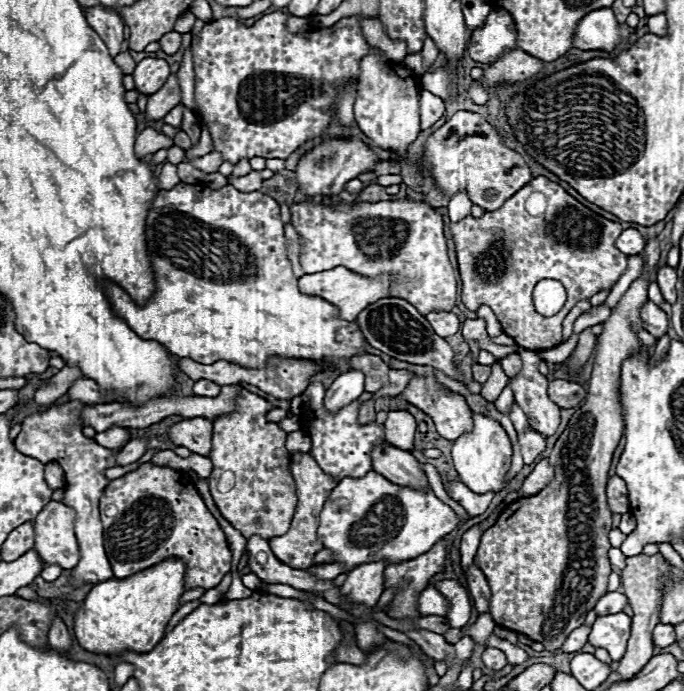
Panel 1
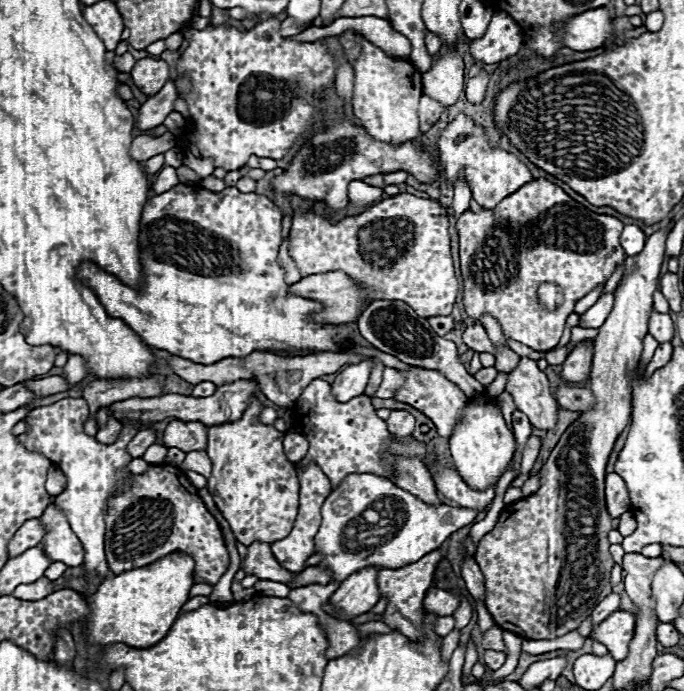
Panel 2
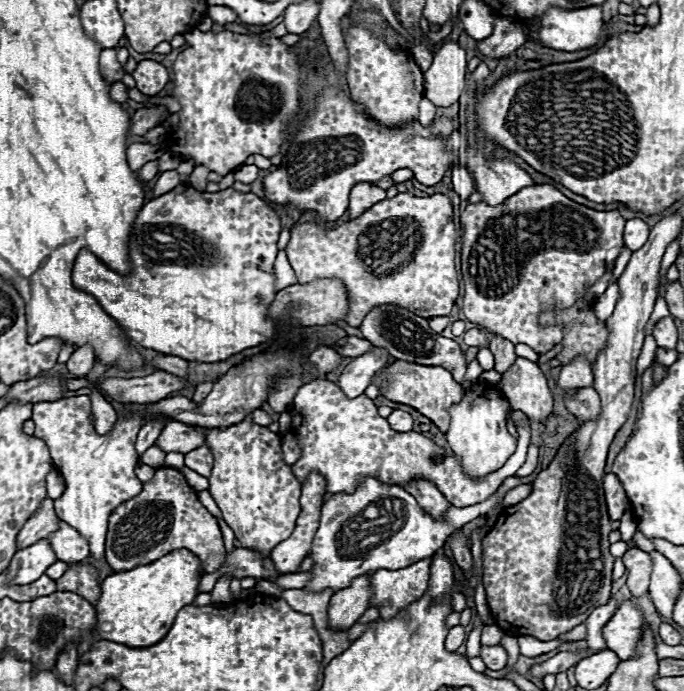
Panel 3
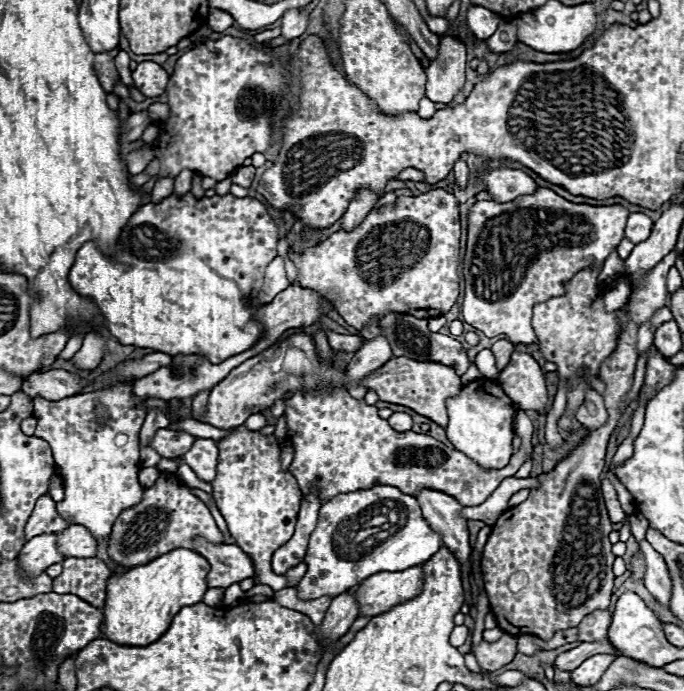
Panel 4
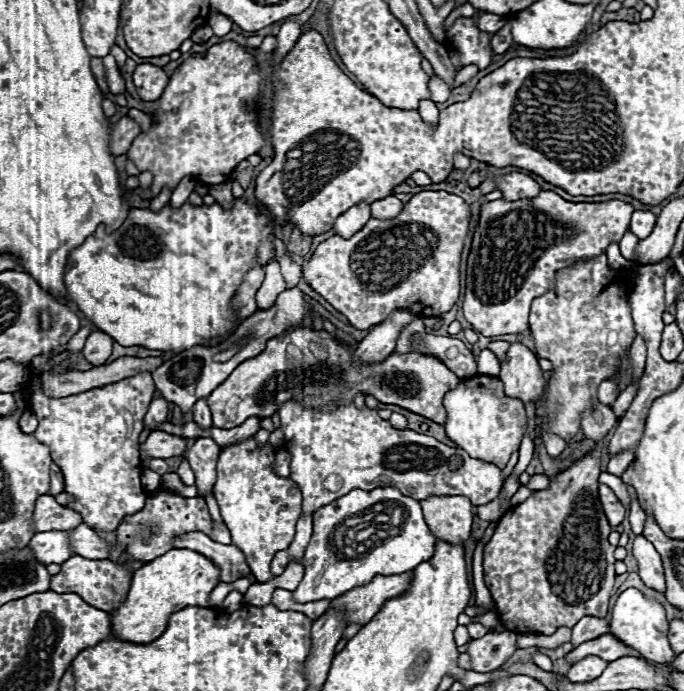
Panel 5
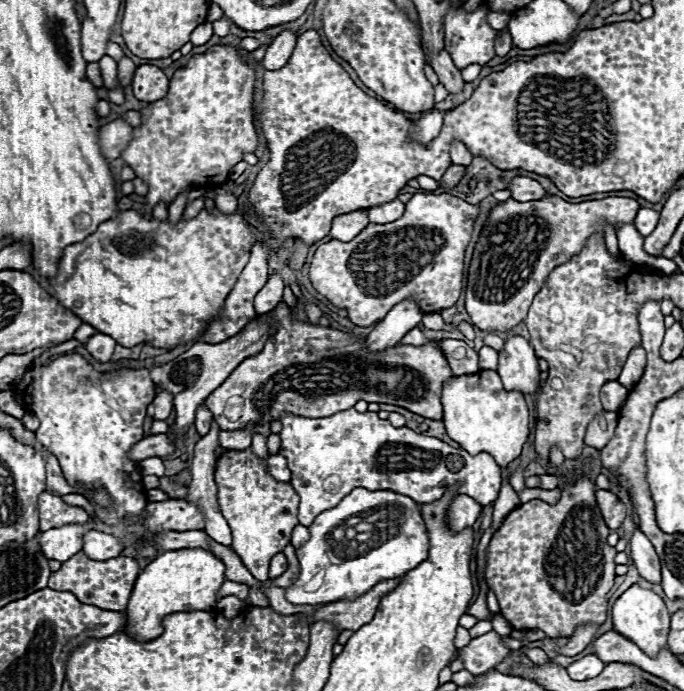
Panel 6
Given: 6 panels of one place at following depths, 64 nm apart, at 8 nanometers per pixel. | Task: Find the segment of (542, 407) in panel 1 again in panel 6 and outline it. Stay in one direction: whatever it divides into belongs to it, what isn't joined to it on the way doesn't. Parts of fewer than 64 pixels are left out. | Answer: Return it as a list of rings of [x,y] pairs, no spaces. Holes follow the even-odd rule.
[[[512,336],[500,350],[498,374],[508,392],[536,394],[540,390],[540,370],[534,348],[520,336]]]

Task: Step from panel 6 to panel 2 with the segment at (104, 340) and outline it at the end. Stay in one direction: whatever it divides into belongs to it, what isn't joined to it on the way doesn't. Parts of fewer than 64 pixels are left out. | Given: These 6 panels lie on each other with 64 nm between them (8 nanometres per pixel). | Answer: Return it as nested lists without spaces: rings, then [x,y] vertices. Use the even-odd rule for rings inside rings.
[[[70,356],[66,366],[64,366],[64,374],[62,378],[68,384],[78,384],[82,382],[82,378],[86,376],[86,368],[84,368],[84,358],[82,356]]]

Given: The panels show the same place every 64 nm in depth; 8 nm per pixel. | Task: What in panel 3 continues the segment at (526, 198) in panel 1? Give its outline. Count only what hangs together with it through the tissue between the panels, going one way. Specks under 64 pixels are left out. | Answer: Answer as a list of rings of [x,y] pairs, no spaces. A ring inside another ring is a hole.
[[[534,184],[528,188],[522,188],[520,192],[516,192],[514,196],[510,196],[508,200],[504,200],[498,206],[488,206],[484,202],[480,204],[468,204],[466,210],[460,216],[460,226],[462,226],[462,280],[466,284],[466,292],[464,292],[464,300],[462,300],[462,308],[464,314],[470,322],[474,322],[476,326],[482,326],[486,332],[496,332],[500,336],[504,336],[506,340],[510,340],[512,344],[528,344],[530,348],[534,348],[538,354],[546,354],[550,348],[554,348],[560,340],[562,340],[562,330],[560,326],[542,326],[540,324],[540,314],[550,310],[550,306],[554,306],[558,302],[558,308],[570,308],[574,306],[574,302],[582,296],[582,292],[592,286],[598,278],[604,276],[604,272],[608,270],[610,264],[616,262],[616,258],[622,252],[622,232],[624,232],[624,224],[626,220],[614,210],[614,212],[598,212],[592,208],[586,208],[570,198],[566,198],[558,188],[550,186],[550,184]]]

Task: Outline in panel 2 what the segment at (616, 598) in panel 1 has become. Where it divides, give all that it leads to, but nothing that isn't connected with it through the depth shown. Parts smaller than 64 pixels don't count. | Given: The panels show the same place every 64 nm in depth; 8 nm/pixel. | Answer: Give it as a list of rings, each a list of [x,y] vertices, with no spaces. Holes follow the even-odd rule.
[[[612,592],[612,594],[608,594],[608,596],[594,608],[594,612],[592,612],[594,626],[596,626],[600,620],[604,620],[606,616],[610,616],[612,612],[616,612],[616,610],[620,610],[620,594]]]

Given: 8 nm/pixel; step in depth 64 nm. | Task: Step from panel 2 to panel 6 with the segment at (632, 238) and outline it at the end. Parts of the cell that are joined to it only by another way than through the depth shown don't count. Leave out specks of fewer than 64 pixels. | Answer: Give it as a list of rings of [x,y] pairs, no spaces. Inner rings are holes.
[[[640,208],[638,214],[636,214],[636,218],[634,218],[634,226],[636,226],[636,230],[638,230],[642,236],[648,236],[648,234],[652,234],[652,230],[656,228],[658,218],[660,218],[658,212],[654,212],[654,210],[650,210],[650,208]]]

